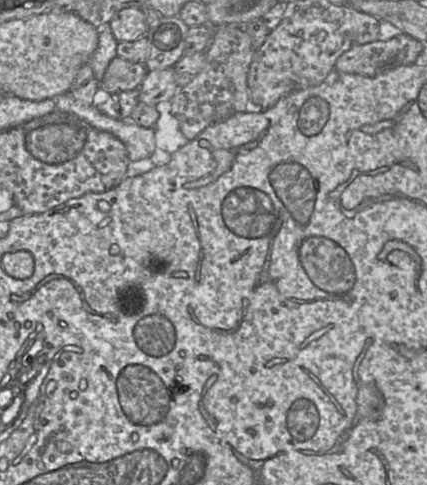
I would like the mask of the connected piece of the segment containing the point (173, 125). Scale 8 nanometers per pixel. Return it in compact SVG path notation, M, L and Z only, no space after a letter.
M171 101L159 102L155 108L159 113L154 125L155 151L149 158L130 161L127 176L142 174L167 164L172 154L188 142L180 130L179 121L171 113Z

